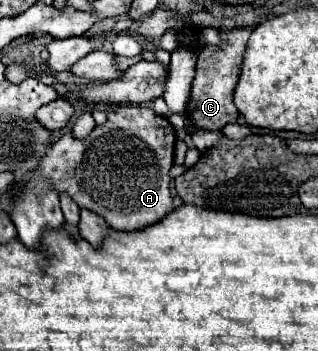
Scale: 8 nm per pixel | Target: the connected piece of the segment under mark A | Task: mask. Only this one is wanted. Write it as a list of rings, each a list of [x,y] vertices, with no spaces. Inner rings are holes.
[[[118,106],[116,110],[108,112],[108,120],[102,126],[96,126],[84,140],[78,140],[72,134],[64,134],[60,140],[52,142],[30,176],[50,180],[58,194],[68,194],[80,208],[102,216],[112,230],[136,232],[160,222],[164,216],[174,212],[168,176],[168,170],[174,164],[174,142],[174,128],[166,118],[154,114],[150,108]]]

